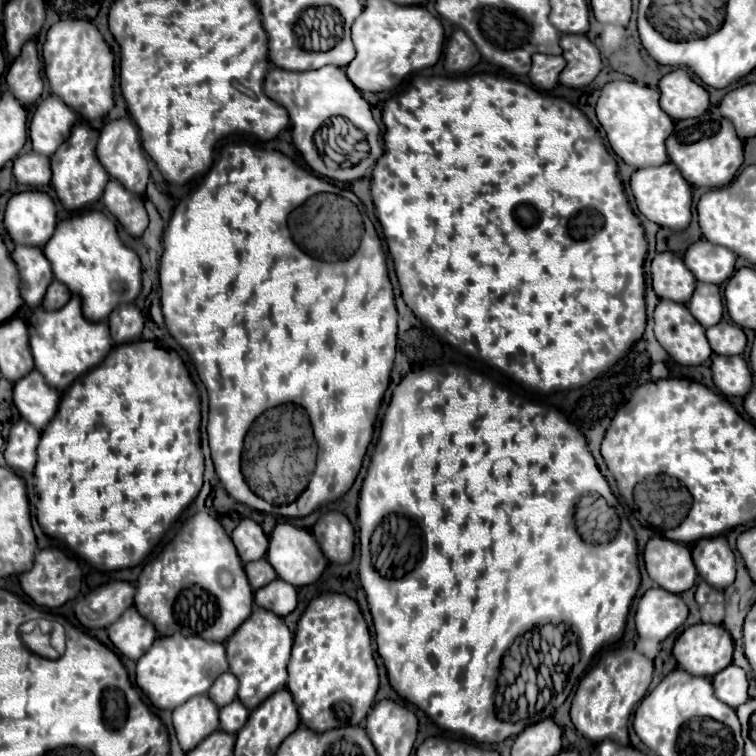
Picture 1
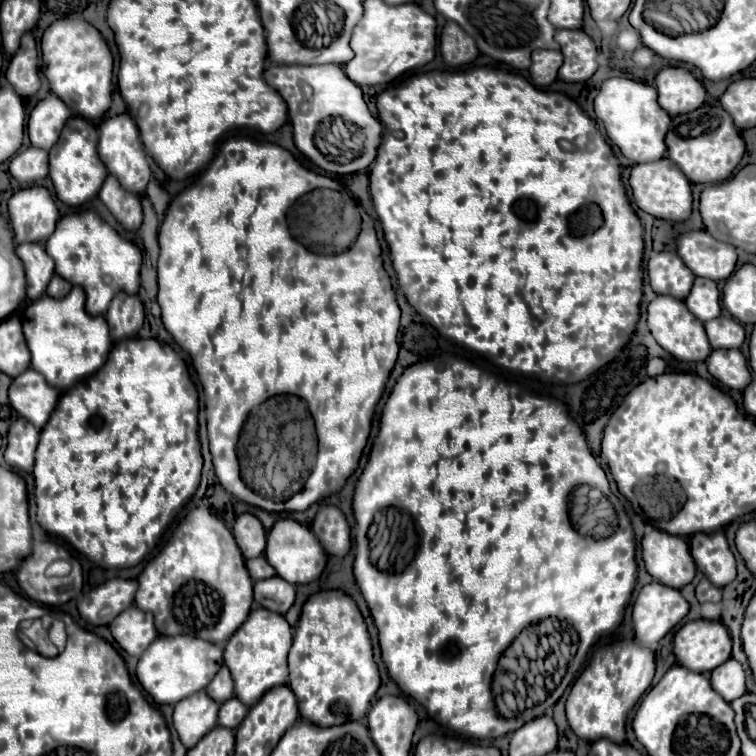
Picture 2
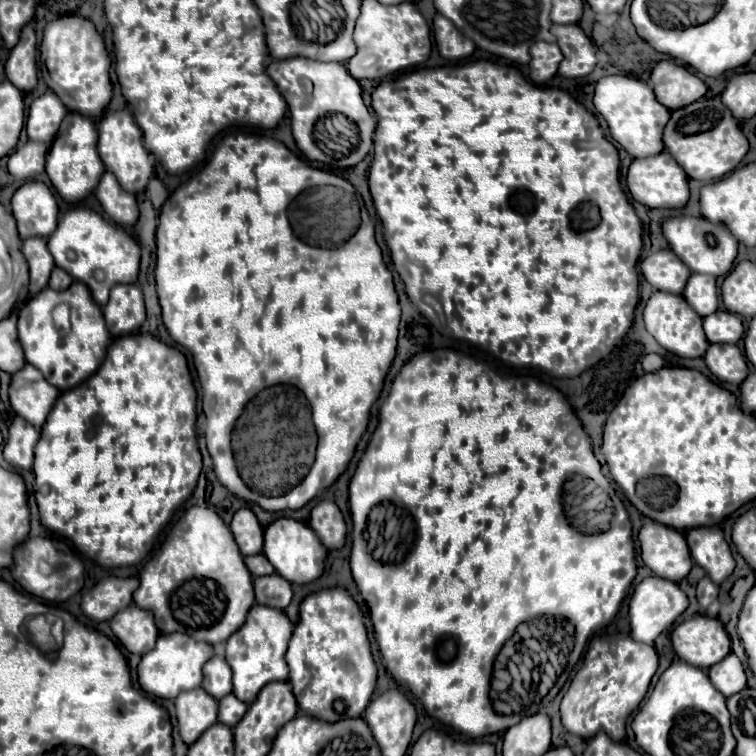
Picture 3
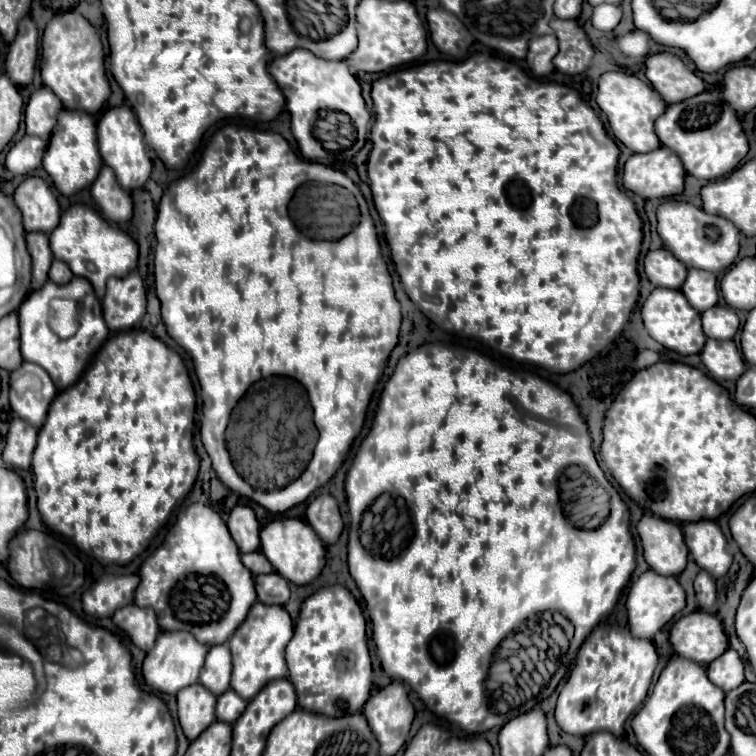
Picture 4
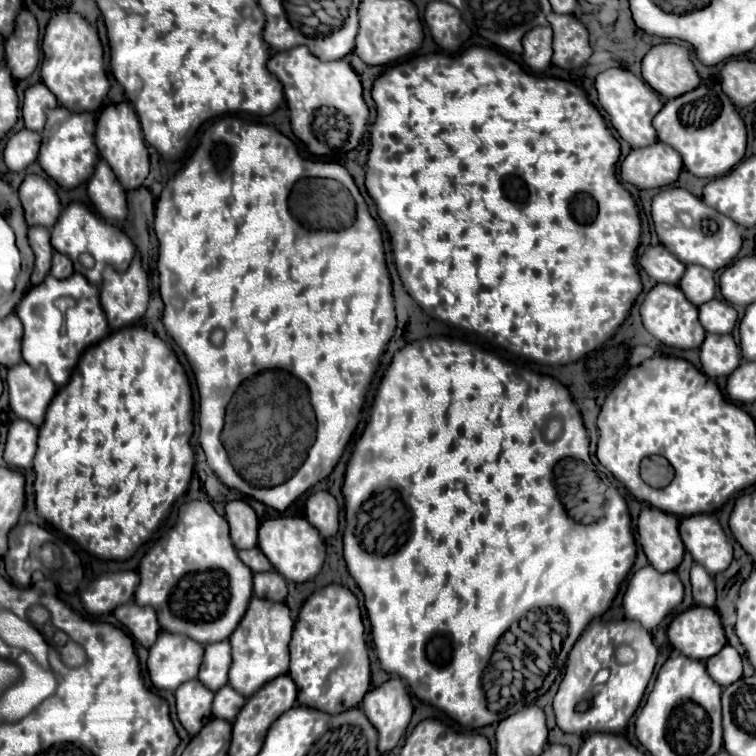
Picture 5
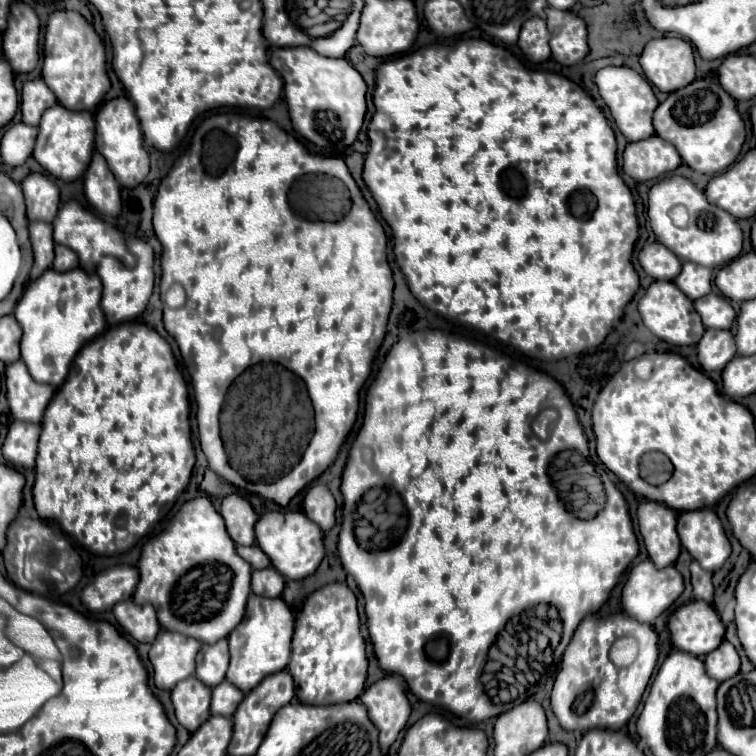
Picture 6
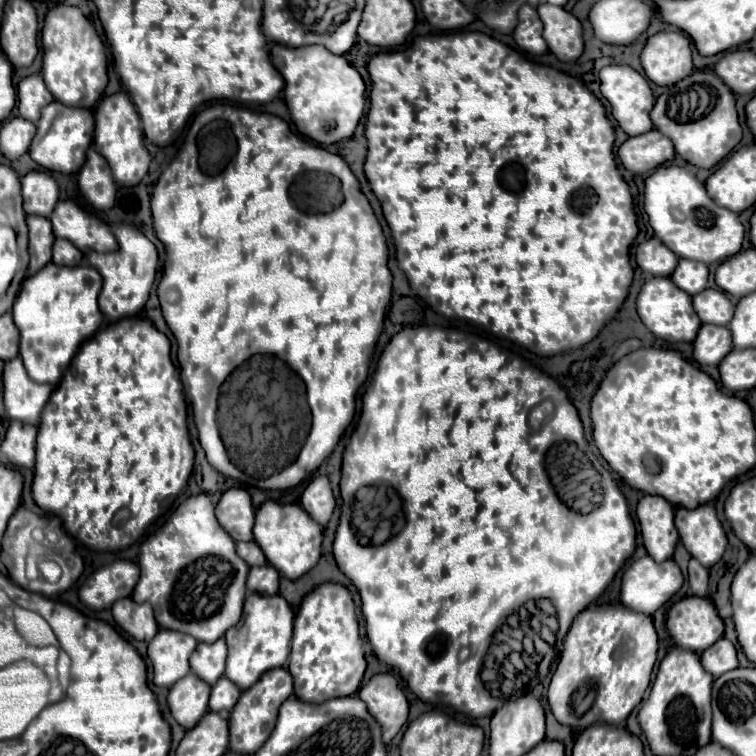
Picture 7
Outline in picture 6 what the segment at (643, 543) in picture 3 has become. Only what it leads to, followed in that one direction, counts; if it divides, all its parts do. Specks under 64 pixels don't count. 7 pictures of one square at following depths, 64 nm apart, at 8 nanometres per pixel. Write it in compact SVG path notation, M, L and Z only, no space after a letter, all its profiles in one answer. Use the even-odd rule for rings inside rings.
M642 502L638 508L638 526L648 550L648 558L656 568L674 564L680 556L680 538L676 534L678 514L658 502Z

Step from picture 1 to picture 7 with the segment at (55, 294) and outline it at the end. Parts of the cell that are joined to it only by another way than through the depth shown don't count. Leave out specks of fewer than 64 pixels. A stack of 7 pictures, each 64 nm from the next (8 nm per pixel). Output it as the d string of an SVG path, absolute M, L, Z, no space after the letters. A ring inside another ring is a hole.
M56 240L54 242L54 264L60 264L60 266L78 266L84 262L84 256L82 252L70 244L68 240Z

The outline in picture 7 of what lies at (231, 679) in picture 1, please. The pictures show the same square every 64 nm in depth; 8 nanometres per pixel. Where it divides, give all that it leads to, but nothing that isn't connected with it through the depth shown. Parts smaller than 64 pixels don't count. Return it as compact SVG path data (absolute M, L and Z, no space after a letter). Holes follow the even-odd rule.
M224 638L216 640L214 644L198 644L198 648L194 650L192 658L190 658L190 666L192 672L196 676L200 676L200 680L204 680L206 684L216 684L216 680L220 680L220 676L224 674L226 668L226 642Z

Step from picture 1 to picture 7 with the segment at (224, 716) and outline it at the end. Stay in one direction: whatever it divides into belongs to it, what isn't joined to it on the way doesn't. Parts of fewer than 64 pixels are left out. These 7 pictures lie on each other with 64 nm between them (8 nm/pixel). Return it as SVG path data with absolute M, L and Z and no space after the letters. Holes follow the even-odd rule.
M220 678L214 686L212 686L212 694L210 694L210 710L212 712L230 712L236 704L236 700L240 698L242 690L230 682L228 678Z

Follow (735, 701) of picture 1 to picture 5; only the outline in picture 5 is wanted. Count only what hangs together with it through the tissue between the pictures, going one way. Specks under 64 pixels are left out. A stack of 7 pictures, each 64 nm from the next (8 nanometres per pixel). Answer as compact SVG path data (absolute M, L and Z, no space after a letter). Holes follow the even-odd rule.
M726 644L716 656L712 656L706 662L706 670L708 670L710 678L724 688L724 686L734 684L736 680L740 680L740 676L742 676L742 658L730 644Z

